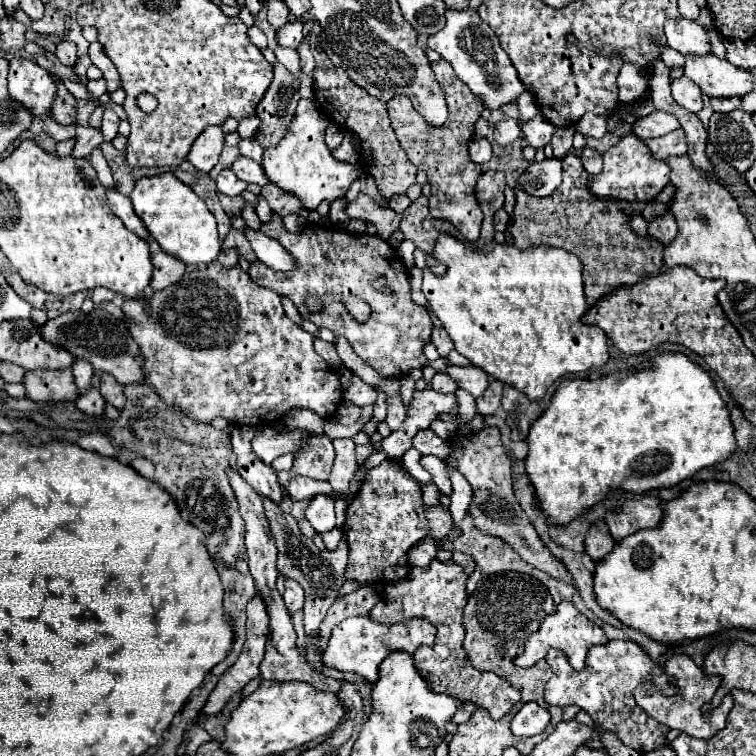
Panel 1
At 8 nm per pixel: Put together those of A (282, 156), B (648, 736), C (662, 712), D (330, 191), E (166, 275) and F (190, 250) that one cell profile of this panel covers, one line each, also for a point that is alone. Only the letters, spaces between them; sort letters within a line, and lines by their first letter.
A D
B
C
E
F

